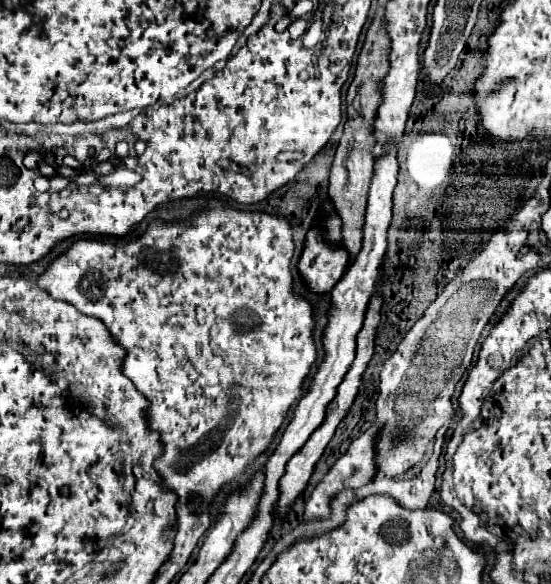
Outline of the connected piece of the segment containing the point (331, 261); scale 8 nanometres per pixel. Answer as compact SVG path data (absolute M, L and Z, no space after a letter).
M310 228L298 262L298 274L304 286L314 294L326 294L336 286L346 266L348 252L344 248L328 248L328 244L320 244L316 228Z

